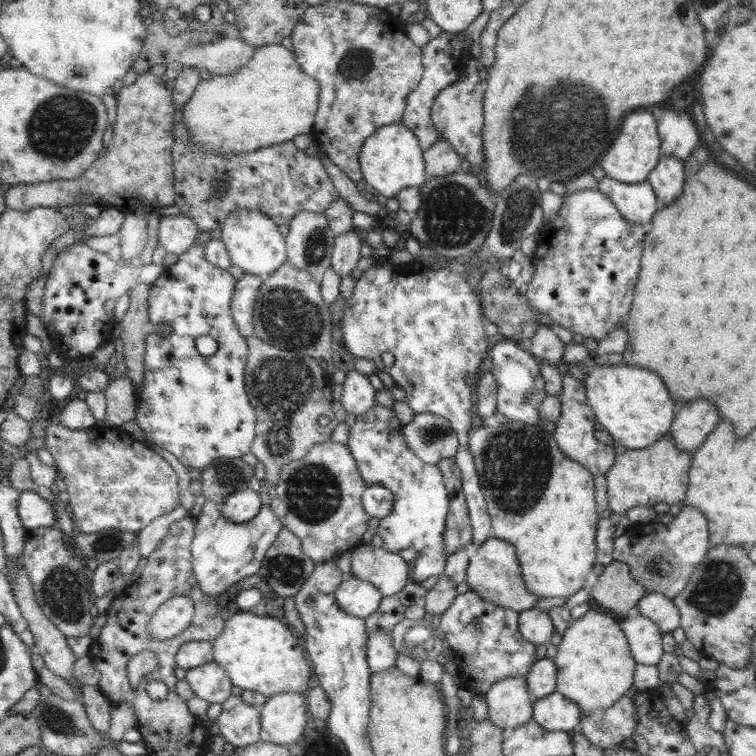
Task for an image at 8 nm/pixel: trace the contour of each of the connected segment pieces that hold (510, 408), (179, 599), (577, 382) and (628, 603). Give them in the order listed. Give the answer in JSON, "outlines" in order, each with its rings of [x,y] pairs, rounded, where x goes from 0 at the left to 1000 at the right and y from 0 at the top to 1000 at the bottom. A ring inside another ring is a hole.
{"outlines":[[[[656,448],[647,462],[651,472],[651,499],[657,505],[657,541],[680,558],[708,562],[713,558],[713,540],[717,528],[722,526],[721,505],[716,497],[716,481],[700,464],[685,459],[684,452]]],[[[228,788],[220,792],[201,816],[193,833],[201,847],[222,851],[246,833],[257,815],[257,795],[249,788]]],[[[751,495],[742,501],[745,509],[739,525],[741,530],[743,530],[743,542],[741,544],[739,554],[734,560],[733,581],[741,597],[749,601],[750,606],[770,614],[770,618],[775,619],[786,630],[786,657],[790,665],[790,677],[795,685],[804,685],[811,677],[804,663],[802,630],[812,615],[815,598],[810,590],[803,590],[796,583],[788,581],[786,574],[786,561],[790,557],[788,549],[786,549],[778,528],[775,528],[775,515],[772,515],[775,509],[770,505],[770,500],[765,501]]],[[[810,742],[800,747],[791,771],[778,779],[780,798],[823,819],[839,811],[856,779],[841,771],[828,745]]]]}

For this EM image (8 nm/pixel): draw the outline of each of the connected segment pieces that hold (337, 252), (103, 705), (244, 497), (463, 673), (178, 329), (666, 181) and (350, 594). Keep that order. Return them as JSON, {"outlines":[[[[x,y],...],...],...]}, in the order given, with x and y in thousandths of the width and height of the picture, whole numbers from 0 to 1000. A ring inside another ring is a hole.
{"outlines":[[[[471,302],[444,312],[438,339],[438,353],[450,364],[450,368],[464,362],[466,357],[472,354],[471,349],[479,341],[476,332],[480,323],[480,308]]],[[[106,905],[106,911],[108,911],[107,929],[119,955],[122,955],[120,960],[127,967],[143,968],[147,960],[146,955],[148,955],[146,929],[140,926],[128,907]]],[[[316,644],[312,651],[302,653],[292,669],[291,679],[302,689],[320,693],[336,687],[347,669],[343,651]]],[[[627,780],[606,786],[598,799],[585,811],[578,836],[587,849],[597,856],[606,884],[606,894],[618,913],[624,915],[646,915],[653,902],[669,896],[685,896],[698,892],[709,872],[709,853],[690,843],[687,831],[687,810],[664,800],[638,792]]],[[[254,325],[250,331],[246,331],[246,333],[237,336],[235,345],[224,353],[218,353],[210,368],[200,376],[198,394],[196,394],[196,418],[198,426],[201,429],[222,429],[222,431],[228,434],[228,439],[225,439],[225,442],[220,442],[220,444],[217,444],[217,442],[205,440],[200,440],[193,444],[190,508],[188,508],[188,513],[185,513],[181,520],[184,533],[181,533],[180,537],[179,552],[183,565],[188,565],[188,570],[193,570],[194,577],[197,577],[197,582],[204,583],[206,589],[228,599],[249,620],[255,618],[257,620],[262,620],[265,624],[283,611],[284,607],[299,608],[319,606],[331,598],[337,582],[340,557],[339,546],[336,538],[331,534],[323,505],[323,488],[329,464],[327,459],[327,448],[317,442],[315,433],[312,433],[310,419],[307,419],[307,409],[304,409],[304,402],[307,402],[307,386],[310,386],[313,369],[310,368],[300,356],[287,353],[283,348],[275,345],[270,336],[272,336],[272,328],[270,328],[270,325]],[[262,444],[278,444],[278,447],[283,447],[287,455],[286,467],[272,472],[267,471],[267,468],[259,463],[259,447]]],[[[877,205],[857,231],[856,239],[862,245],[873,271],[880,272],[890,269],[905,254],[907,234],[905,213]]],[[[463,761],[447,775],[443,791],[455,808],[483,819],[500,807],[507,787],[489,770]]]]}

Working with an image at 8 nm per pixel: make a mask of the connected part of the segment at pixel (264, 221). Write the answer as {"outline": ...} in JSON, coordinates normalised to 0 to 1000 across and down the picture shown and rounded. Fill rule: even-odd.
{"outline":[[[312,276],[295,294],[294,321],[299,325],[307,349],[316,352],[323,360],[352,366],[368,357],[380,344],[377,315],[368,304],[362,291],[347,279]]]}

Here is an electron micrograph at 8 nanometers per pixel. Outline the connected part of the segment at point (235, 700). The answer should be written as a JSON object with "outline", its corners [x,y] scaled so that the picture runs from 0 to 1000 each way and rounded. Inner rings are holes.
{"outline":[[[304,919],[294,931],[291,946],[286,950],[291,972],[298,976],[304,991],[313,991],[336,984],[345,979],[344,966],[344,940],[335,933],[325,930],[324,921]]]}

